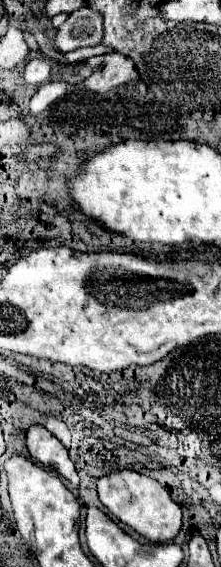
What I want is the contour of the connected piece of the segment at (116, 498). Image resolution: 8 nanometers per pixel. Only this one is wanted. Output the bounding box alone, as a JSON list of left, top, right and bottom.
[97,471,181,543]

